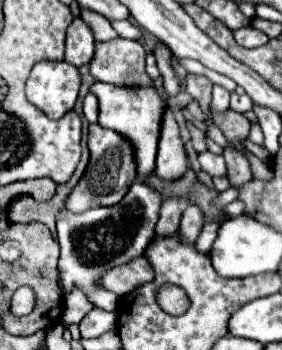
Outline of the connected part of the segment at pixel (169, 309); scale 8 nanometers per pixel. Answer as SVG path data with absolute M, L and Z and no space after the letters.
M163 285L157 294L157 302L159 306L170 315L181 315L187 311L189 307L189 299L183 293L183 289L175 287L175 285Z

